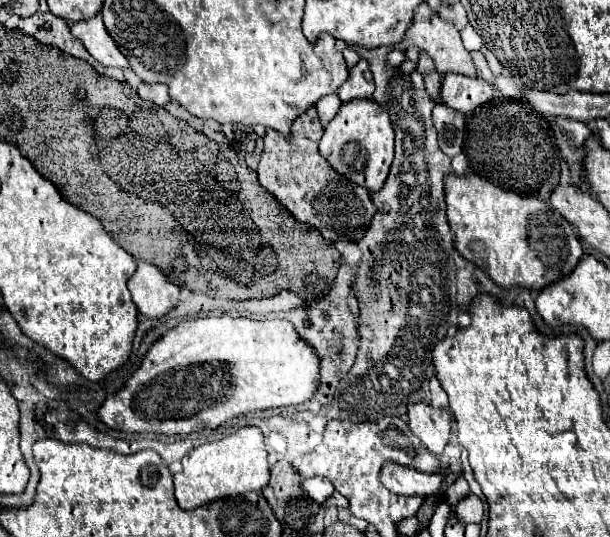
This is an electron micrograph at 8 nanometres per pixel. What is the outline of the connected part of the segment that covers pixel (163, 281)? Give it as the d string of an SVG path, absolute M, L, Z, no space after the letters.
M138 262L136 272L128 280L128 290L138 312L146 318L160 318L178 304L180 288L172 284L156 266Z

